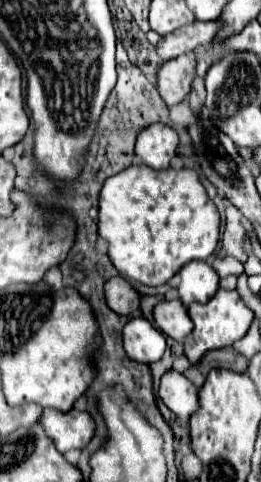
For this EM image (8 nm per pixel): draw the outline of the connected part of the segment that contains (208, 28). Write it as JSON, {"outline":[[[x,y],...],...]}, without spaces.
{"outline":[[[193,22],[177,28],[175,32],[163,36],[155,46],[155,52],[161,60],[173,60],[181,54],[191,54],[195,46],[215,40],[219,30],[217,22]]]}

